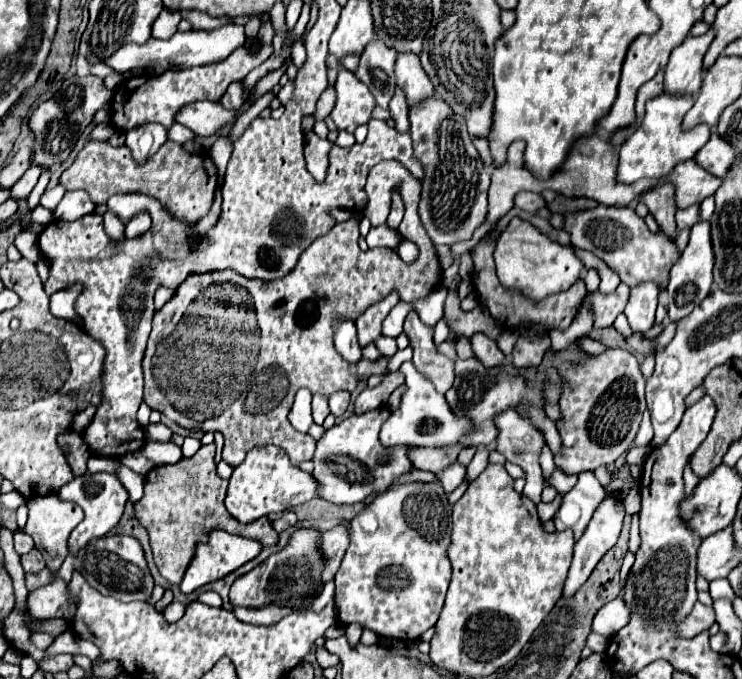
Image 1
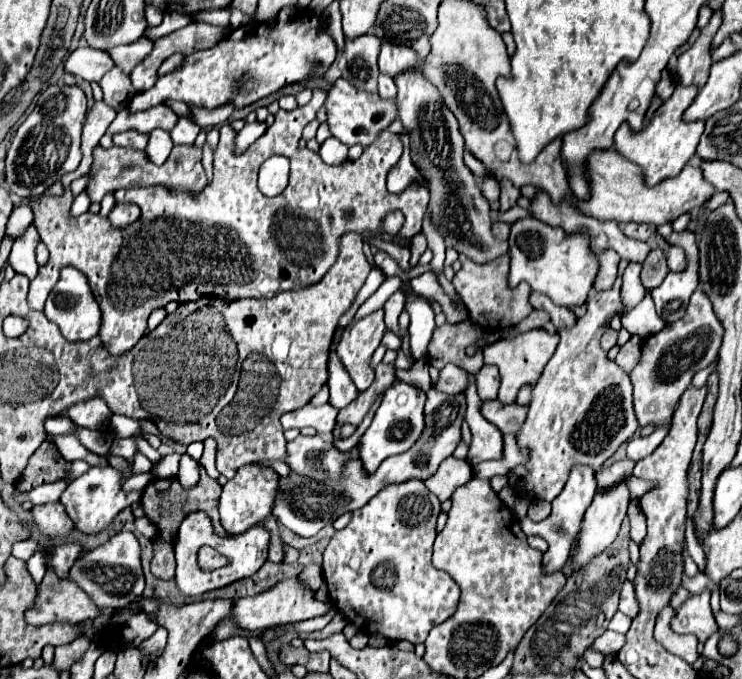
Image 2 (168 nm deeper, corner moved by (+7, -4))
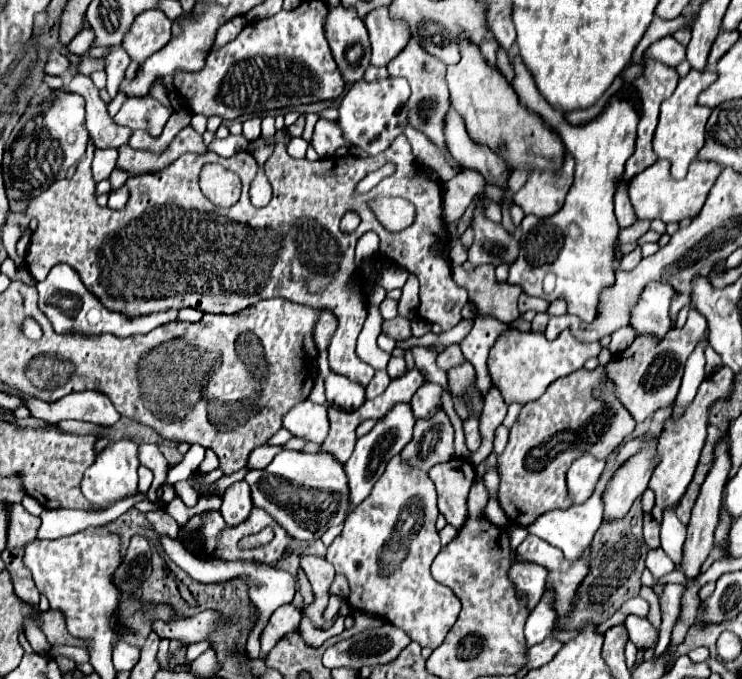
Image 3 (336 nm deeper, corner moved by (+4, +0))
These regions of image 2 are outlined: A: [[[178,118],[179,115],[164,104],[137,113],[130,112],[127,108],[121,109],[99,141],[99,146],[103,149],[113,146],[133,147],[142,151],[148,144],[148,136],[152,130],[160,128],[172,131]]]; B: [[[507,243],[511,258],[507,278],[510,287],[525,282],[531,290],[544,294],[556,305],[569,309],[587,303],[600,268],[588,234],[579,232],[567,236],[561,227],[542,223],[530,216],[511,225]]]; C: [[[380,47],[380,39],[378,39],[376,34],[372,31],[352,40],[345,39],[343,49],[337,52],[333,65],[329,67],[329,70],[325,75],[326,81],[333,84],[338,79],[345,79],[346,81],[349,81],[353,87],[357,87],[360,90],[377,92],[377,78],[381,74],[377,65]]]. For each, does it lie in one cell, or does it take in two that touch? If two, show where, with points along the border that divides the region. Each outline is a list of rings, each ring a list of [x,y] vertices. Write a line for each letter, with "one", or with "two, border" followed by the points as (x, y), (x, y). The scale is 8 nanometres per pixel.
A: two, border (148, 134), (128, 130), (116, 132), (111, 137), (113, 145)
B: one
C: one

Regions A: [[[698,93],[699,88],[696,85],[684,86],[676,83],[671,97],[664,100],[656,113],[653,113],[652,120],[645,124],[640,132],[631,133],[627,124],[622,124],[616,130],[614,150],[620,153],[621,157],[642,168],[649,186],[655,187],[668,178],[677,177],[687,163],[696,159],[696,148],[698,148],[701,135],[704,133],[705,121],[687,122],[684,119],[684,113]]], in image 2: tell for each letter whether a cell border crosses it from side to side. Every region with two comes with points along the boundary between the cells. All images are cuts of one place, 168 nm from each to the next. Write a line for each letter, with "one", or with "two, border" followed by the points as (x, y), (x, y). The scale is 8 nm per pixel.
A: one

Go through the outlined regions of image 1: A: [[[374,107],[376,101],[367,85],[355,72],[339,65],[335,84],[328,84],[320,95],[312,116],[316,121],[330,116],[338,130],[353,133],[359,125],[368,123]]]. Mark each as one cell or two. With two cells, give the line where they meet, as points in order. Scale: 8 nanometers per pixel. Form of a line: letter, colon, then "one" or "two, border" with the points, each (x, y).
A: two, border (334, 85), (335, 99), (330, 115)

